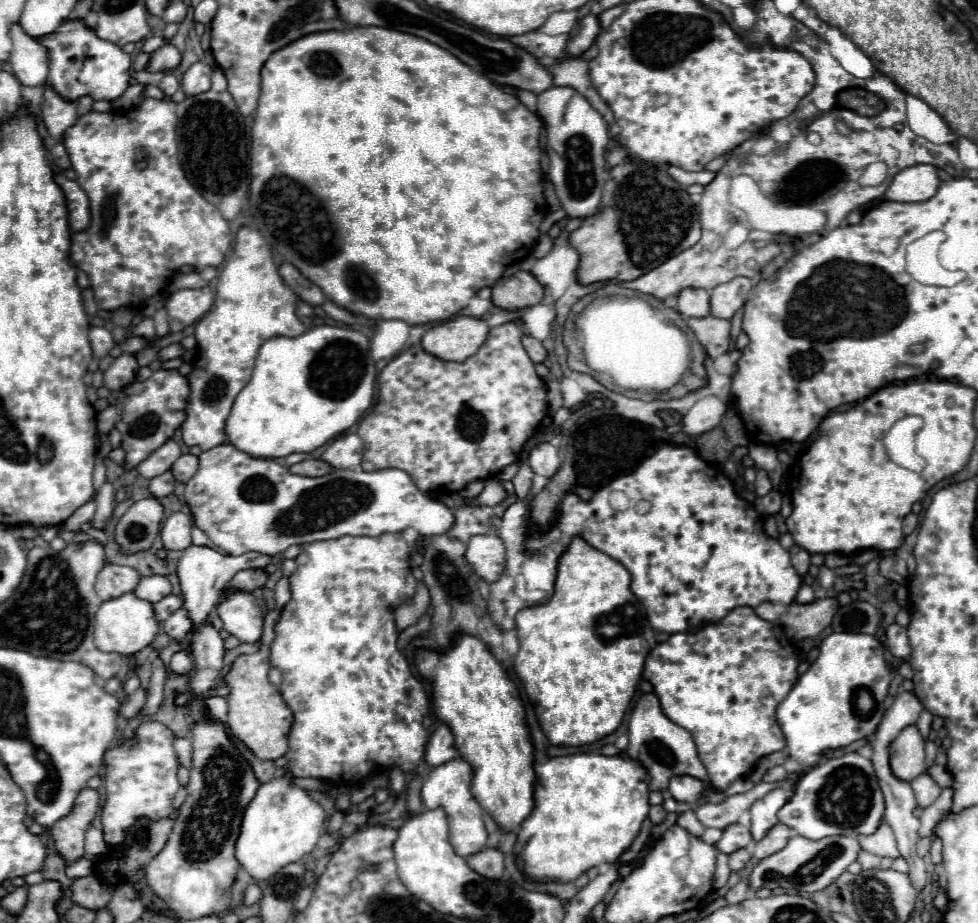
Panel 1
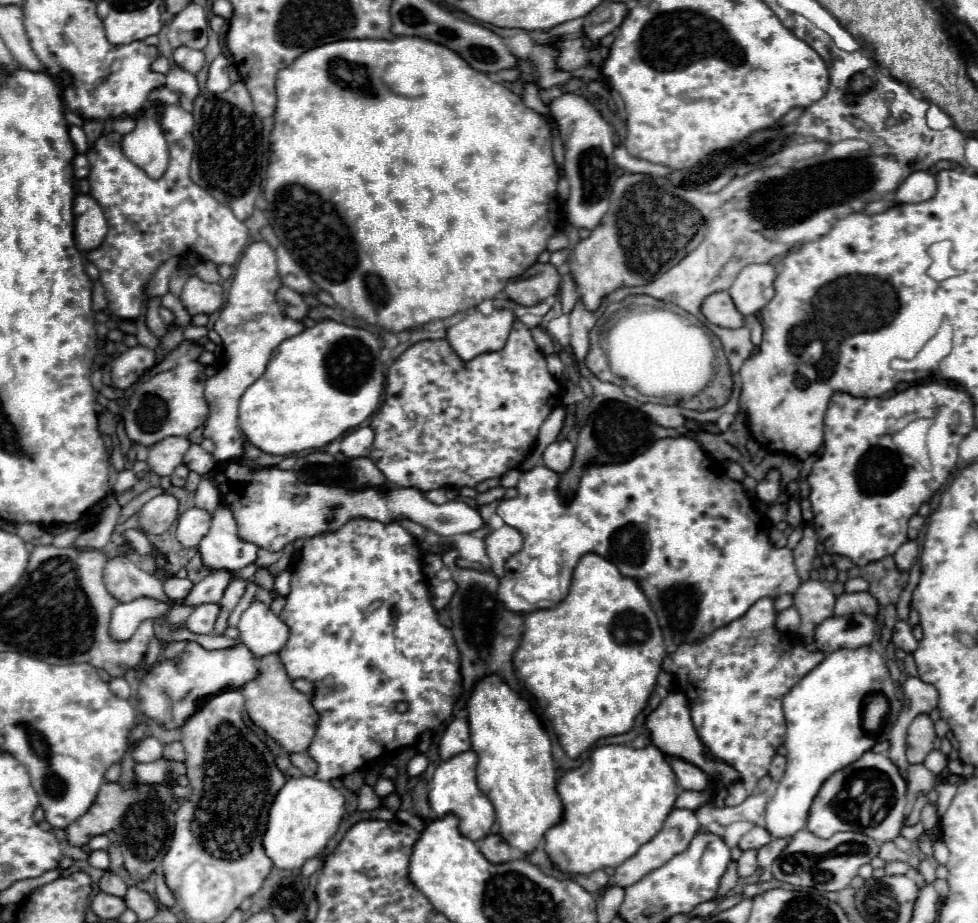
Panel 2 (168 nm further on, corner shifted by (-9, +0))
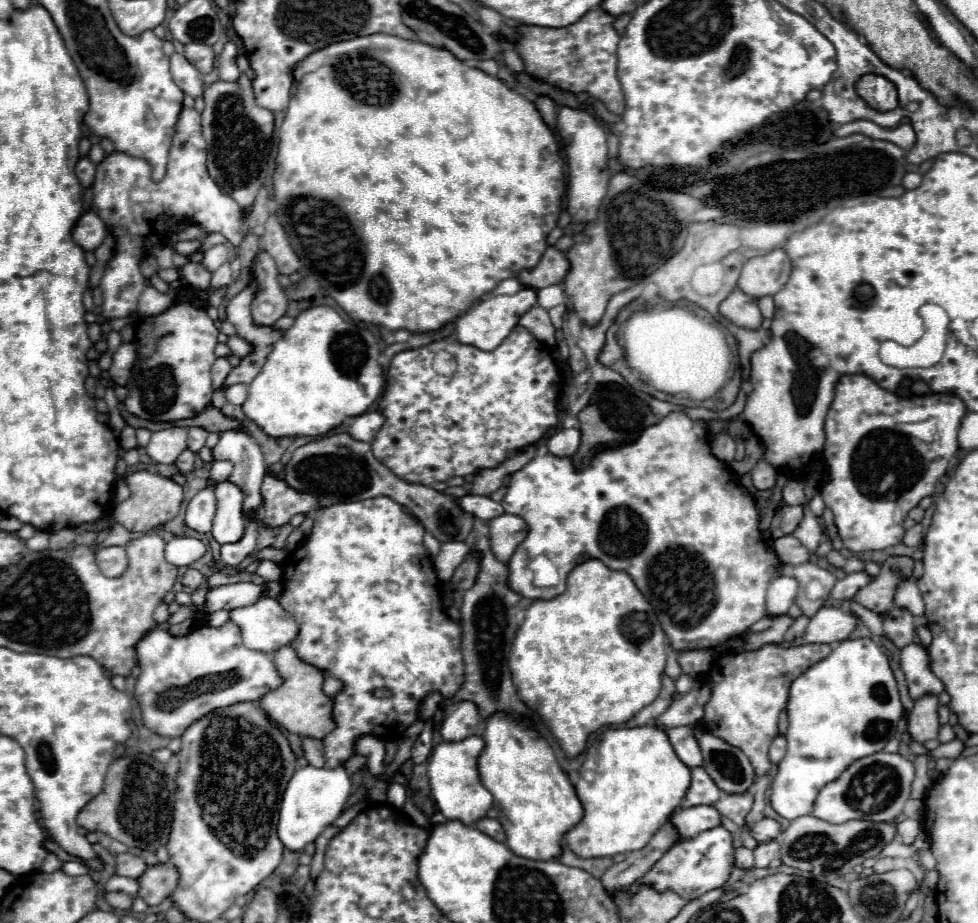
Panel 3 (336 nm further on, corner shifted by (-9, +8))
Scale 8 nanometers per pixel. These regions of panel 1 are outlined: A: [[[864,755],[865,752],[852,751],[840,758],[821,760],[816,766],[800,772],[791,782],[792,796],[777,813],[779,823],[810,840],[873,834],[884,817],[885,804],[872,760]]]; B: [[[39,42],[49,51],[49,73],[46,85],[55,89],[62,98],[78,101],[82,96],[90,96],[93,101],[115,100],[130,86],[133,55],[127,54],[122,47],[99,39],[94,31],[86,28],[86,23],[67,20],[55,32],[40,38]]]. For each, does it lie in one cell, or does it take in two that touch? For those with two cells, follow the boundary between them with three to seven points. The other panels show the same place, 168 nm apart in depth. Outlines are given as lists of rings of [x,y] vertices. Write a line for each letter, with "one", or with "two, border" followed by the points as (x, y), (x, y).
A: one
B: one

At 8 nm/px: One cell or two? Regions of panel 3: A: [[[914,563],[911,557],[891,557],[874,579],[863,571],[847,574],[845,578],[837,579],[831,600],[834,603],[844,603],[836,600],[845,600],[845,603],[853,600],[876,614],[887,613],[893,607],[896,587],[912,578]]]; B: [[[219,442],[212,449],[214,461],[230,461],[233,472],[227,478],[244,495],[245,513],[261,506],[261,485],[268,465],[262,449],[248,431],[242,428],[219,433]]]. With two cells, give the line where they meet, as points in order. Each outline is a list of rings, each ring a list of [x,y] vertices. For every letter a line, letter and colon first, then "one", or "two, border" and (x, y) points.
A: two, border (872, 579), (861, 588), (852, 599)
B: one

